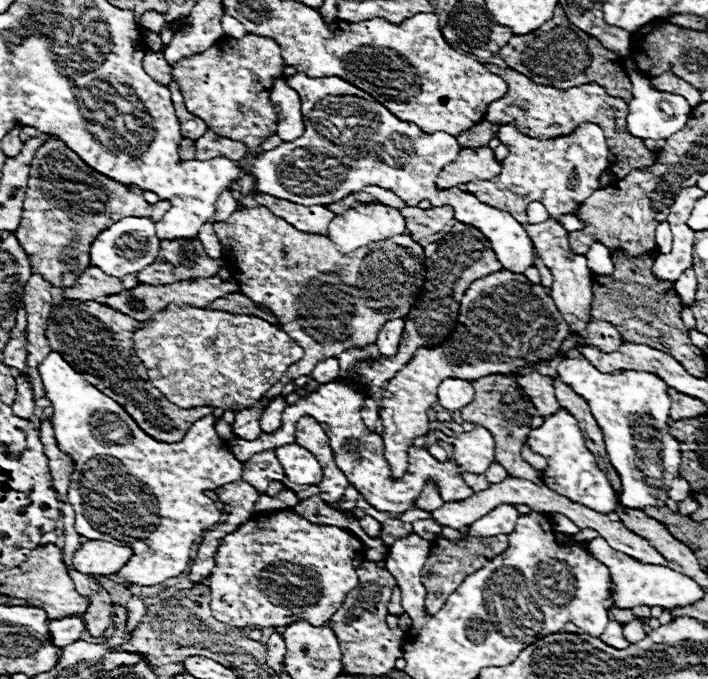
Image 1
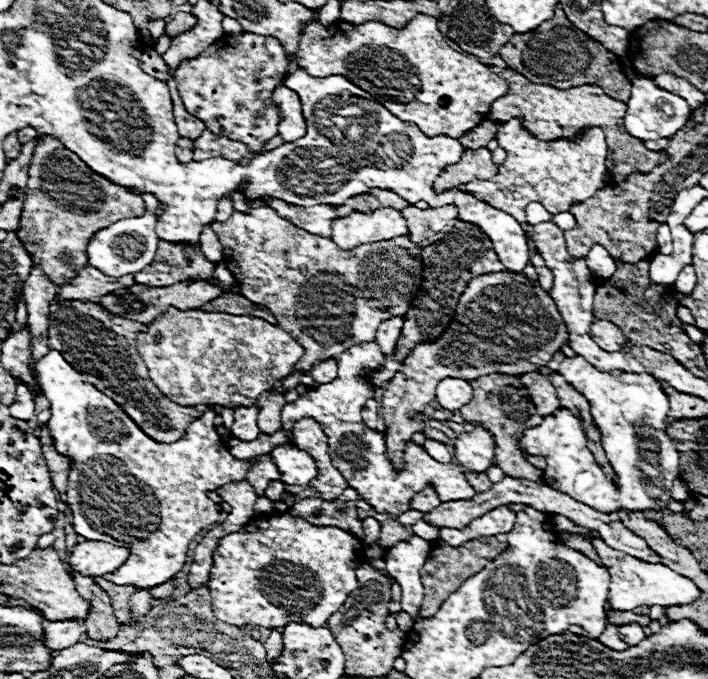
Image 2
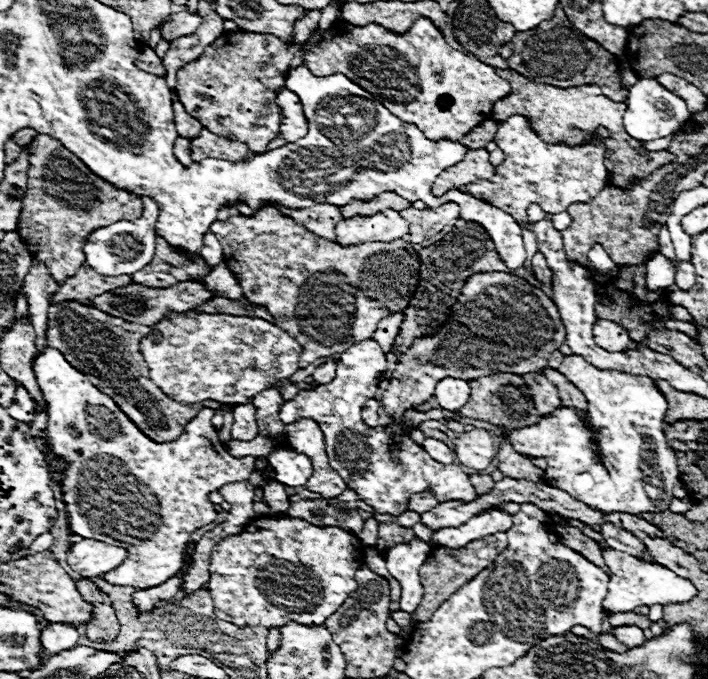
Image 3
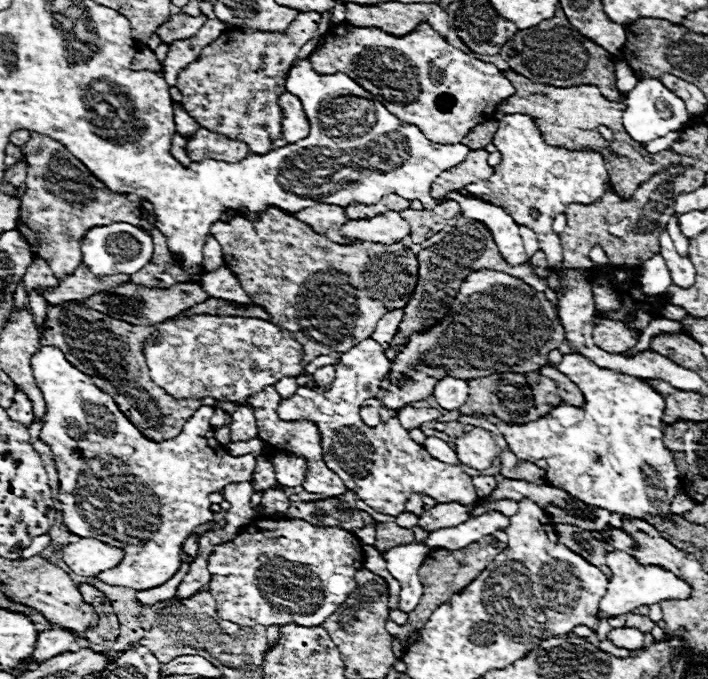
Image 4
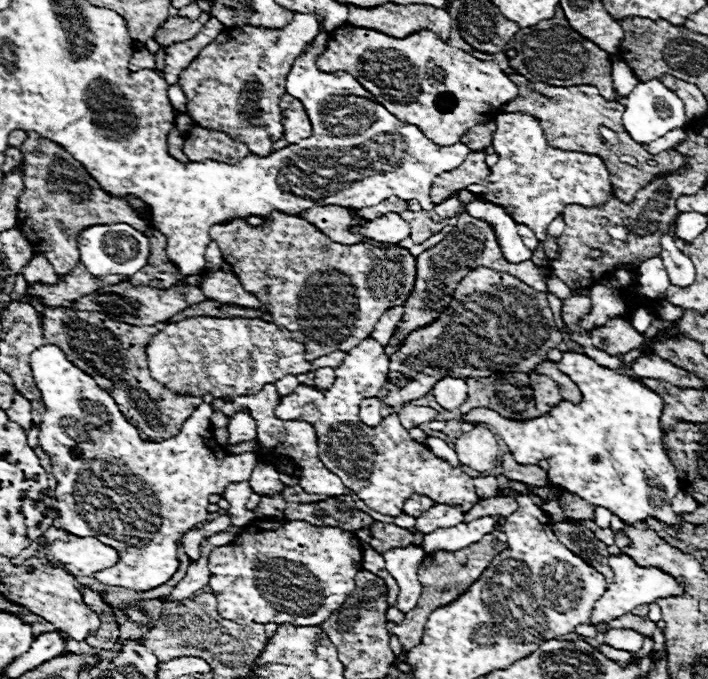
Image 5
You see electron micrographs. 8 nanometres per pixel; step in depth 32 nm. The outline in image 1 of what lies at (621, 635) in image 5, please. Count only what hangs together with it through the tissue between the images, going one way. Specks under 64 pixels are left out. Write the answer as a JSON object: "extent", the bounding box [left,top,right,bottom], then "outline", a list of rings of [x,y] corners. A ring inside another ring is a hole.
{"extent":[624,618,646,644],"outline":[[[636,618],[636,622],[628,622],[624,624],[624,638],[634,644],[634,642],[640,642],[642,638],[646,636],[646,630],[644,630],[644,624]]]}

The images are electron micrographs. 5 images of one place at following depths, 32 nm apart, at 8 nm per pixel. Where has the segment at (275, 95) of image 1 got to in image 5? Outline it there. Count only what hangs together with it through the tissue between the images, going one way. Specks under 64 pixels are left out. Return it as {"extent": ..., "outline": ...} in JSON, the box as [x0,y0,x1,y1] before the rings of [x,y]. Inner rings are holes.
{"extent":[280,94,312,144],"outline":[[[286,94],[280,100],[280,110],[284,112],[284,138],[290,144],[296,144],[298,140],[308,138],[312,134],[312,124],[300,100]]]}

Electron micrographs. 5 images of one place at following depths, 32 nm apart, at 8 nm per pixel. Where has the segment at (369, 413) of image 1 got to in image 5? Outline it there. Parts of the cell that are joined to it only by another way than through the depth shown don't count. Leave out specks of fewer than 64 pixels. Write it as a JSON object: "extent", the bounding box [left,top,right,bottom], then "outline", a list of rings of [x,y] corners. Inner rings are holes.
{"extent":[360,398,382,426],"outline":[[[366,398],[360,404],[360,418],[368,424],[368,426],[376,426],[382,420],[382,402],[378,398]]]}

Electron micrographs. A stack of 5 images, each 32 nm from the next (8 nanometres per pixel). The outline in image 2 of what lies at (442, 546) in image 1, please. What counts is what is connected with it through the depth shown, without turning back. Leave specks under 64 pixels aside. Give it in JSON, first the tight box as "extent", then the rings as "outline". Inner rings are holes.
{"extent":[420,534,508,618],"outline":[[[496,534],[492,538],[480,538],[480,540],[472,540],[472,542],[466,542],[464,546],[448,546],[448,544],[434,544],[432,546],[432,552],[426,560],[426,564],[422,566],[420,570],[420,576],[422,576],[422,584],[424,584],[424,590],[426,590],[426,596],[424,596],[424,602],[422,602],[422,610],[420,614],[424,618],[430,618],[434,616],[442,602],[460,588],[460,584],[470,578],[472,574],[480,572],[490,560],[494,560],[500,552],[504,552],[504,548],[508,546],[508,540],[506,540],[506,534]]]}

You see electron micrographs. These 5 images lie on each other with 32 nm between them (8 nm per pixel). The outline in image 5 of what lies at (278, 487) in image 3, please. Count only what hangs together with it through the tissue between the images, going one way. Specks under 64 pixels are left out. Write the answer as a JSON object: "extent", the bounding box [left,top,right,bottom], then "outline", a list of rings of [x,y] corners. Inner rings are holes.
{"extent":[253,494,286,520],"outline":[[[282,494],[273,496],[262,496],[258,506],[253,510],[257,519],[264,517],[273,520],[283,520],[283,510],[286,501]]]}

